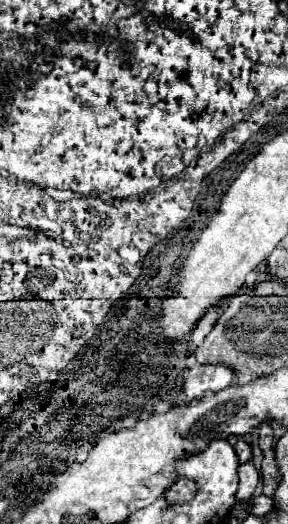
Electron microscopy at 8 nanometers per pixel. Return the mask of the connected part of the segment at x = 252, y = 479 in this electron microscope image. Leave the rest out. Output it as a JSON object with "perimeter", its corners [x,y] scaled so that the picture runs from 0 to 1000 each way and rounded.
{"perimeter":[[[861,880],[861,884],[840,884],[833,887],[833,933],[826,933],[826,952],[868,952],[889,937],[889,926],[903,918],[903,906],[896,906],[896,895],[882,887],[882,880]]]}

